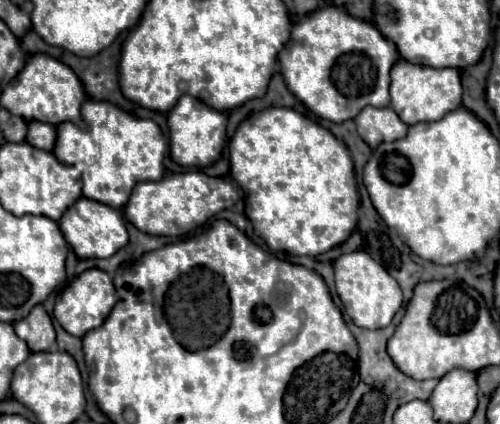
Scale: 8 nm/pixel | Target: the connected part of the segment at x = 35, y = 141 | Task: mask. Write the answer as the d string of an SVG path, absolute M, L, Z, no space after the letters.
M30 121L26 141L32 143L32 147L52 151L54 141L56 141L56 127L50 123L42 123L42 121Z

